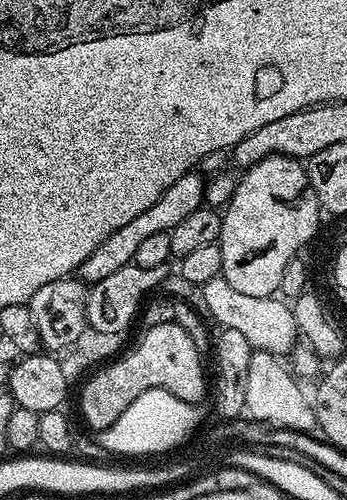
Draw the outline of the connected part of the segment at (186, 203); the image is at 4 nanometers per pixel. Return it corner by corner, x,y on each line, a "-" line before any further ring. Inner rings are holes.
195,169
186,171
184,175
177,177
177,181
173,181
173,185
169,185
169,189
165,189
165,193
161,193
161,197
157,197
157,201
153,201
153,205
149,205
149,209
145,209
145,213
137,213
133,221
128,221
126,225
121,225
121,229
109,233
109,237
105,237
105,241
101,241
101,245
97,245
97,249
93,249
93,253
89,253
85,261
81,261
78,278
90,285
117,273
117,269
132,266
137,249
147,238
162,231
169,233
173,225
179,224
184,217
189,217
193,209
204,206
205,179
204,176
199,176
199,173

